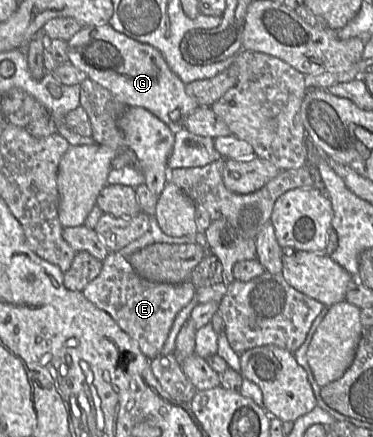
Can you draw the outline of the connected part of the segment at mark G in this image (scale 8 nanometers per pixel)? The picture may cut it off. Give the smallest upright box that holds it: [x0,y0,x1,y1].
[67,24,198,133]

